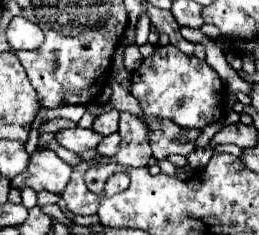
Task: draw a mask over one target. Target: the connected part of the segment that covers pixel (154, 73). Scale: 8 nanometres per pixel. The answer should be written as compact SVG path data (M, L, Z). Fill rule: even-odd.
M156 46L156 52L132 72L130 94L142 104L146 114L170 118L182 128L198 128L218 122L224 112L224 84L220 76L196 56L180 52L176 46Z

